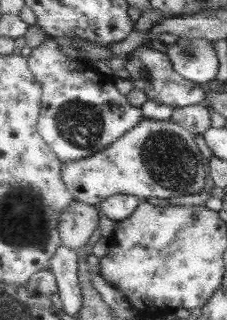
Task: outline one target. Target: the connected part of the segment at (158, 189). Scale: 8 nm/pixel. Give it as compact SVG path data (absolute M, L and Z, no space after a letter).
M144 117L139 125L127 132L119 141L112 143L96 155L71 162L63 162L63 180L78 202L99 206L108 197L116 194L135 195L140 199L186 197L188 194L204 193L210 177L209 160L204 159L204 149L196 145L194 134L187 131L179 122L170 119L162 121Z

